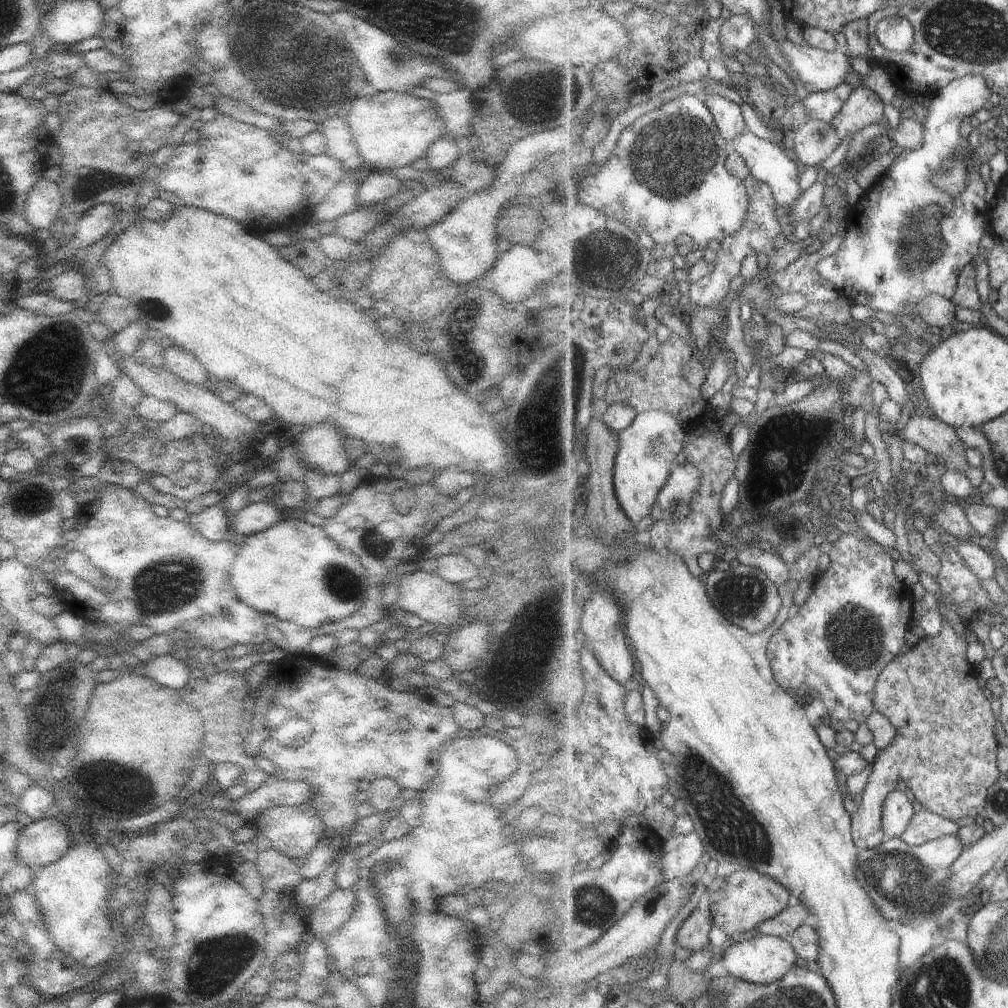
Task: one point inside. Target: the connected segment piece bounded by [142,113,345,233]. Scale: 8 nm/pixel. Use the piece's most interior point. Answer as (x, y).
(237, 170)

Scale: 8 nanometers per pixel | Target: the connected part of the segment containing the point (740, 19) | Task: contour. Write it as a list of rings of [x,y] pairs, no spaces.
[[[749,13],[731,14],[720,28],[719,43],[722,56],[733,56],[737,50],[748,52],[751,43],[759,41],[757,31],[758,22],[752,19]]]

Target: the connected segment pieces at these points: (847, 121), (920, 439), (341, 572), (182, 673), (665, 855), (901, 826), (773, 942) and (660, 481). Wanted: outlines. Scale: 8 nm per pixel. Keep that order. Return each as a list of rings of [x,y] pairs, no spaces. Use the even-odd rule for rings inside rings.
[[[866,83],[860,84],[845,101],[841,110],[830,120],[840,142],[853,138],[866,126],[884,120],[885,104],[881,96],[870,89]]]
[[[919,415],[911,417],[904,426],[903,438],[919,444],[927,452],[936,454],[946,467],[965,471],[971,479],[971,486],[977,488],[983,484],[983,480],[989,480],[985,476],[982,467],[970,467],[966,457],[965,444],[957,438],[955,427],[940,421],[935,416]]]
[[[249,502],[232,516],[234,533],[247,536],[229,569],[235,594],[257,612],[273,614],[305,628],[316,629],[321,624],[339,622],[351,616],[368,599],[372,584],[366,577],[360,560],[349,550],[340,548],[323,530],[306,523],[299,514],[286,514],[266,502]]]
[[[169,653],[151,658],[144,665],[145,675],[178,691],[189,679],[189,662],[177,661]]]
[[[697,832],[673,835],[664,841],[661,849],[661,866],[665,881],[691,875],[693,868],[701,862],[705,844]]]
[[[902,789],[893,791],[885,799],[882,810],[881,826],[887,838],[900,837],[912,824],[915,817],[913,802]]]
[[[757,935],[751,940],[732,944],[716,960],[723,965],[729,975],[752,983],[768,985],[780,981],[793,970],[797,956],[794,946],[785,937]]]
[[[649,409],[639,412],[631,426],[619,432],[620,452],[616,456],[614,482],[621,508],[634,525],[651,516],[661,489],[675,469],[673,460],[684,448],[685,428],[671,413]]]

